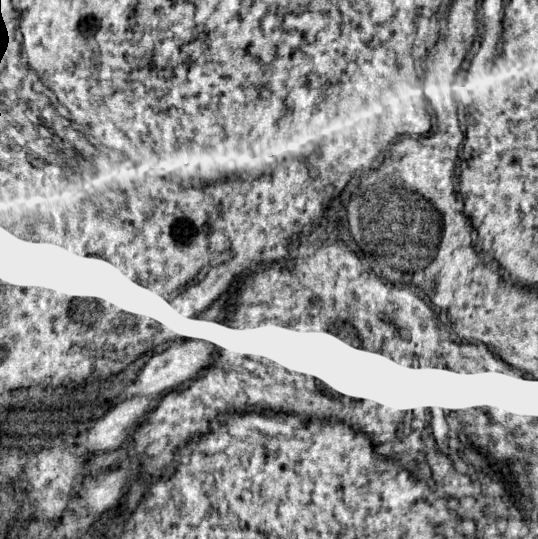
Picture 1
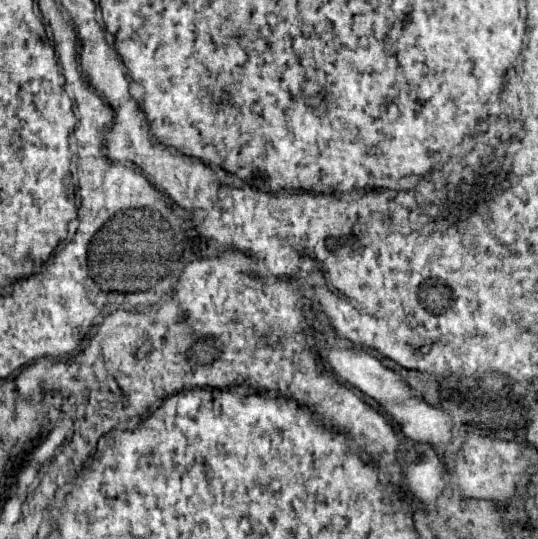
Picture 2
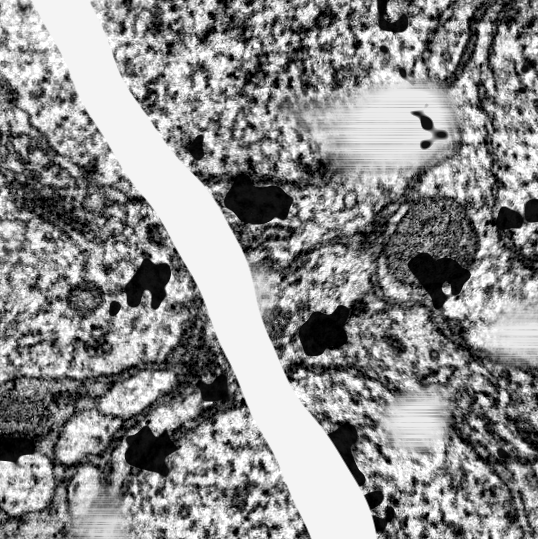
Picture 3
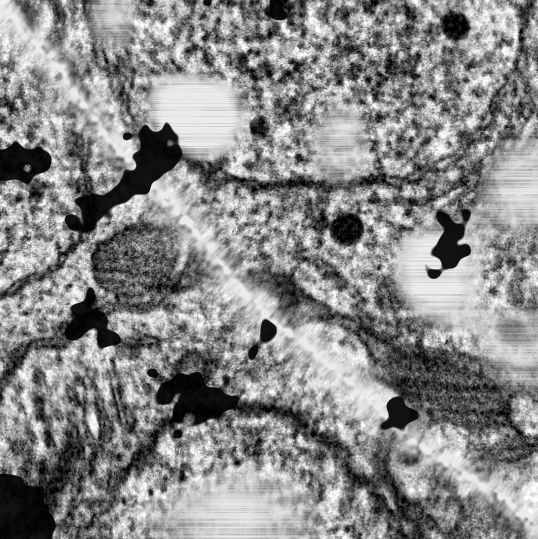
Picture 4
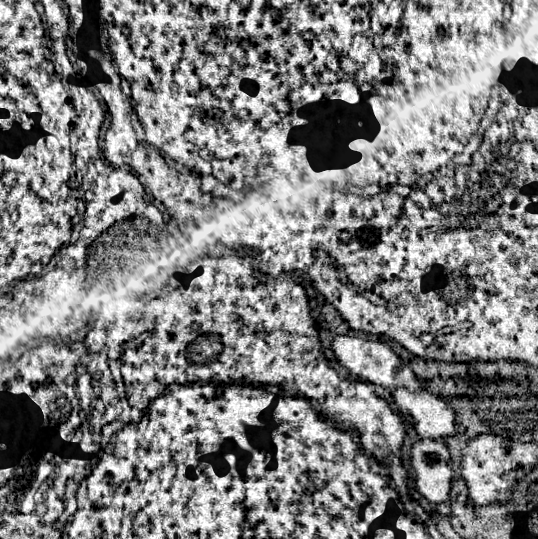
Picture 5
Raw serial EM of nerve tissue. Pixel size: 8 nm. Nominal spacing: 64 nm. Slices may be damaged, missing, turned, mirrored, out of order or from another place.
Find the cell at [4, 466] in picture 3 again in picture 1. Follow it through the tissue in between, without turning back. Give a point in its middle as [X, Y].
[50, 474]

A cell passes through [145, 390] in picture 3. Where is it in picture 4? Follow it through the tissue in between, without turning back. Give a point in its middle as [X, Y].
[336, 350]

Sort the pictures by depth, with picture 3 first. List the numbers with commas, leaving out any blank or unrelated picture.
3, 2, 5, 1, 4

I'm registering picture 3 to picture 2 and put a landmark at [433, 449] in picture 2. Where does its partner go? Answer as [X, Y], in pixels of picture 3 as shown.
[83, 459]

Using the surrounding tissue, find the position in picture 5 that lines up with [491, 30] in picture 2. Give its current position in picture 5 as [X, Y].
[470, 39]

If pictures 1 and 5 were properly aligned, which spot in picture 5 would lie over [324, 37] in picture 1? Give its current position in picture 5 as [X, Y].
[220, 71]

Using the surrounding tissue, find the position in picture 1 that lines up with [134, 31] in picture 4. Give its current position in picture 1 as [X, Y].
[409, 10]

